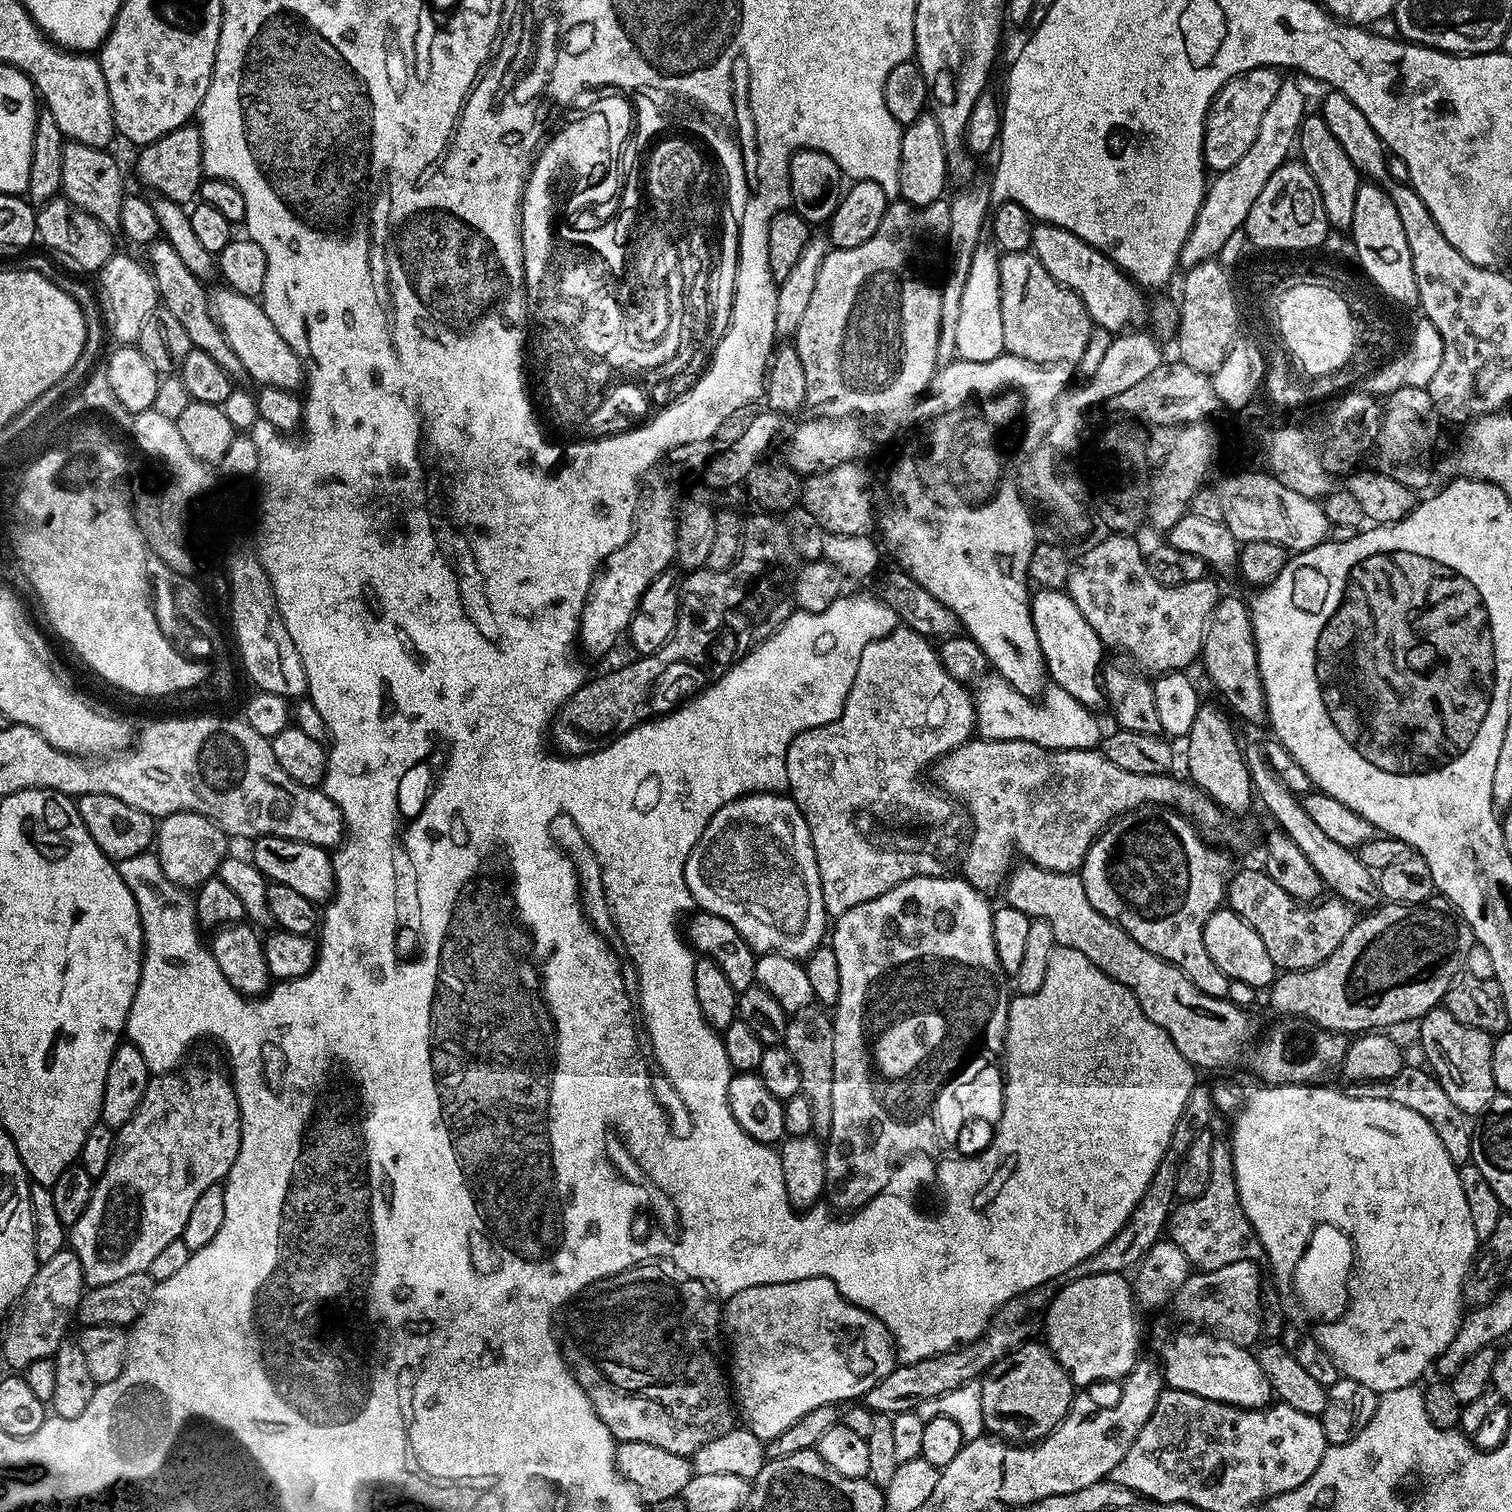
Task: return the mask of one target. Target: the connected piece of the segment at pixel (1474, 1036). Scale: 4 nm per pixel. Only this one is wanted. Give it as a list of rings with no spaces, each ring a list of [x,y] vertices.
[[[1443,1006],[1431,1008],[1425,1016],[1420,1017],[1421,1022],[1421,1044],[1425,1054],[1430,1060],[1430,1071],[1438,1085],[1439,1091],[1457,1108],[1473,1118],[1479,1117],[1487,1112],[1490,1102],[1498,1093],[1494,1082],[1494,1066],[1492,1065],[1492,1046],[1494,1036],[1480,1029],[1463,1025],[1453,1013],[1447,1011]]]

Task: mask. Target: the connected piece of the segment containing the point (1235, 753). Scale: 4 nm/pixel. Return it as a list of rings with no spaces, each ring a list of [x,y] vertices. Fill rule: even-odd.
[[[1201,703],[1194,714],[1194,722],[1186,737],[1188,743],[1188,772],[1191,783],[1209,800],[1219,804],[1225,810],[1248,810],[1254,804],[1252,776],[1248,764],[1240,753],[1240,744],[1236,741],[1236,732],[1228,721],[1229,713],[1223,707]]]

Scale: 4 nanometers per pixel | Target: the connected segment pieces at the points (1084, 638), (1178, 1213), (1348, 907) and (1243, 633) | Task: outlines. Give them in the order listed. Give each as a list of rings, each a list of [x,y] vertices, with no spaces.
[[[1040,590],[1031,597],[1032,625],[1038,634],[1040,649],[1044,655],[1044,667],[1047,675],[1065,692],[1073,696],[1085,709],[1092,710],[1102,700],[1102,667],[1100,659],[1106,655],[1098,634],[1082,618],[1082,610],[1064,590]]]
[[[1213,1143],[1212,1181],[1198,1198],[1177,1203],[1168,1216],[1166,1236],[1186,1254],[1193,1269],[1214,1272],[1239,1260],[1255,1257],[1258,1252],[1256,1235],[1240,1206],[1236,1194],[1236,1176],[1232,1173],[1232,1151],[1227,1143]]]
[[[1241,867],[1233,876],[1231,873],[1227,888],[1227,907],[1237,912],[1246,926],[1250,926],[1250,930],[1262,938],[1266,954],[1270,954],[1280,970],[1302,971],[1322,963],[1337,950],[1342,938],[1346,937],[1358,919],[1357,913],[1352,913],[1355,912],[1353,905],[1339,898],[1324,898],[1315,906],[1295,900],[1265,871]]]
[[[1224,595],[1217,599],[1204,628],[1203,660],[1209,678],[1216,683],[1218,691],[1224,692],[1223,703],[1233,713],[1236,711],[1242,719],[1249,720],[1252,724],[1265,719],[1264,687],[1260,682],[1260,667],[1256,658],[1256,641],[1252,638],[1250,610],[1245,601],[1243,604],[1236,596]]]

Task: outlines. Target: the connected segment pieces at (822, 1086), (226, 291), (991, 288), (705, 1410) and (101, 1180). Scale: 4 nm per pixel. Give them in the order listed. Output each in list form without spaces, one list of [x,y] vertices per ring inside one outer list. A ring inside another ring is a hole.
[[[827,1015],[803,1016],[787,1021],[782,1032],[782,1044],[798,1066],[800,1091],[808,1099],[808,1106],[812,1111],[812,1132],[817,1137],[826,1138],[832,1129],[832,1095],[834,1094],[832,1022]]]
[[[227,286],[221,289],[221,292],[211,293],[210,307],[230,350],[234,350],[245,373],[249,377],[252,375],[260,386],[283,390],[295,389],[298,357],[294,349],[284,341],[282,334],[274,330],[274,322],[270,322],[263,307],[253,297],[233,292]]]
[[[981,242],[970,258],[970,274],[962,289],[962,307],[958,313],[956,355],[970,362],[990,362],[990,358],[1004,352],[1002,338],[1002,310],[1000,309],[1001,251],[992,242]]]
[[[687,1278],[681,1284],[667,1284],[664,1280],[620,1280],[615,1282],[597,1282],[579,1297],[580,1305],[572,1316],[572,1325],[568,1332],[572,1335],[572,1344],[580,1357],[574,1363],[576,1381],[582,1386],[586,1398],[590,1398],[590,1406],[594,1414],[610,1430],[612,1439],[617,1442],[650,1442],[650,1446],[662,1446],[662,1450],[670,1450],[670,1454],[691,1457],[706,1442],[714,1442],[714,1438],[722,1438],[734,1426],[734,1396],[730,1391],[730,1376],[726,1371],[726,1352],[720,1349],[720,1328],[722,1332],[722,1312],[712,1301],[713,1293],[709,1285]]]
[[[200,1064],[186,1069],[181,1074],[180,1080],[176,1074],[153,1075],[146,1086],[146,1094],[142,1098],[139,1110],[132,1115],[130,1122],[126,1122],[118,1129],[115,1138],[116,1145],[112,1147],[110,1162],[104,1173],[93,1183],[92,1197],[89,1198],[85,1212],[70,1228],[70,1248],[80,1260],[80,1269],[84,1271],[84,1283],[88,1286],[118,1282],[118,1278],[130,1278],[130,1274],[147,1272],[150,1262],[154,1262],[154,1257],[165,1246],[170,1246],[170,1242],[183,1237],[186,1218],[190,1218],[190,1210],[194,1210],[194,1202],[198,1202],[198,1198],[202,1198],[202,1194],[206,1194],[206,1190],[210,1190],[210,1186],[220,1184],[227,1177],[240,1149],[240,1107],[236,1089],[225,1073],[223,1076],[220,1072],[211,1072],[210,1069],[203,1068]]]

